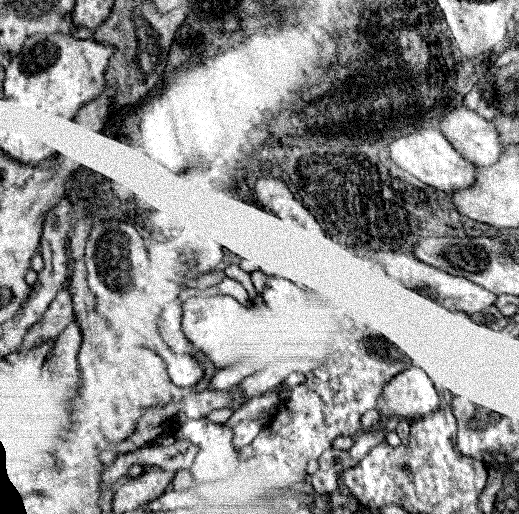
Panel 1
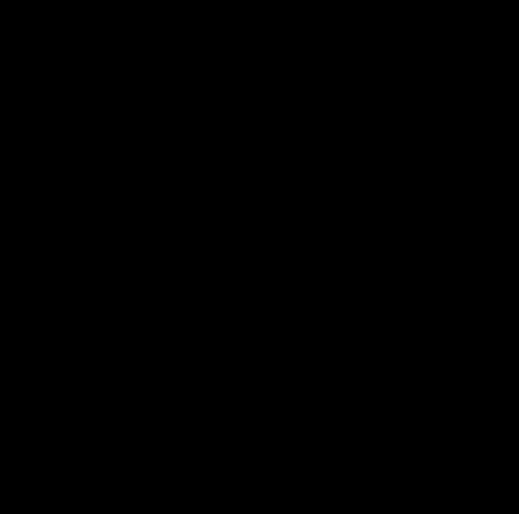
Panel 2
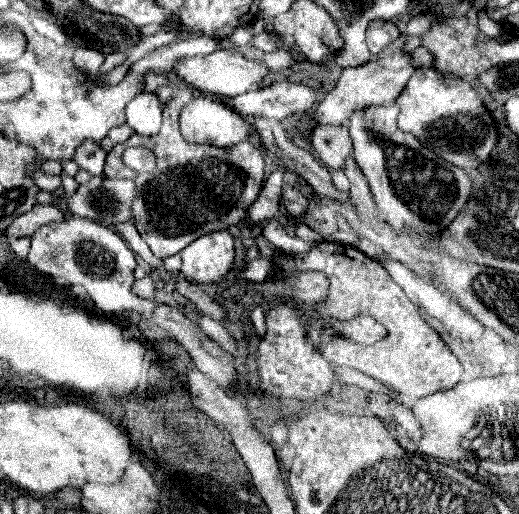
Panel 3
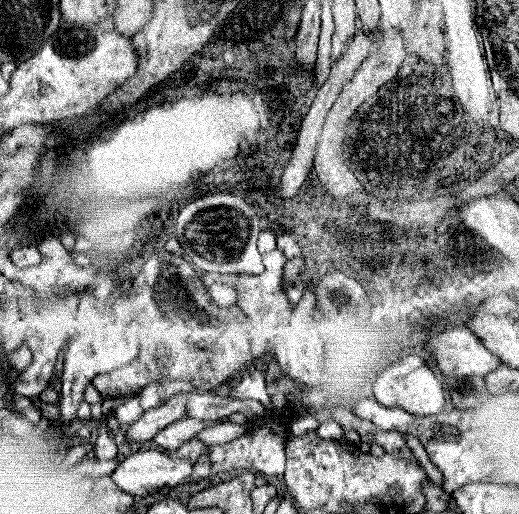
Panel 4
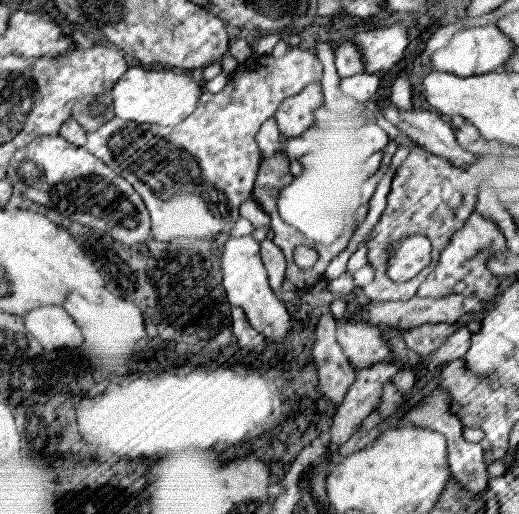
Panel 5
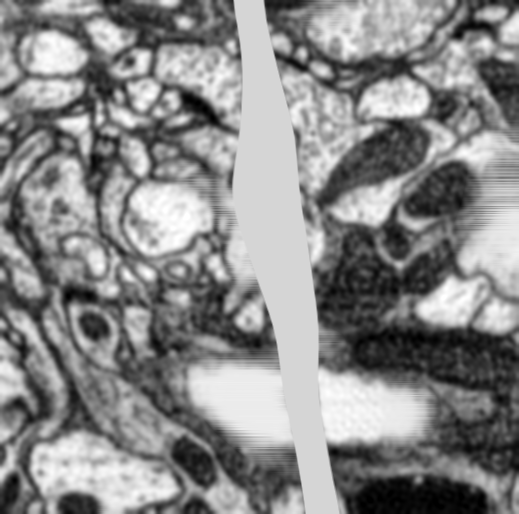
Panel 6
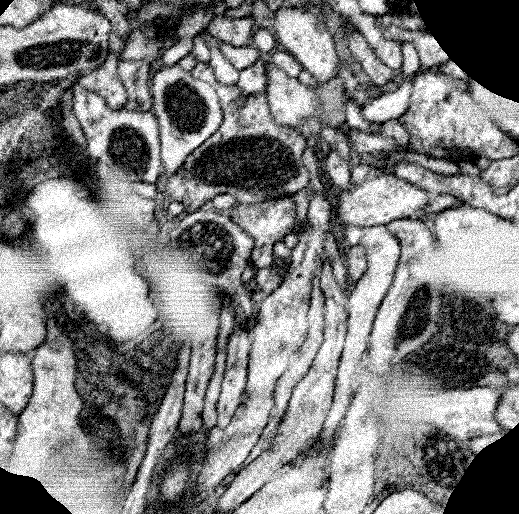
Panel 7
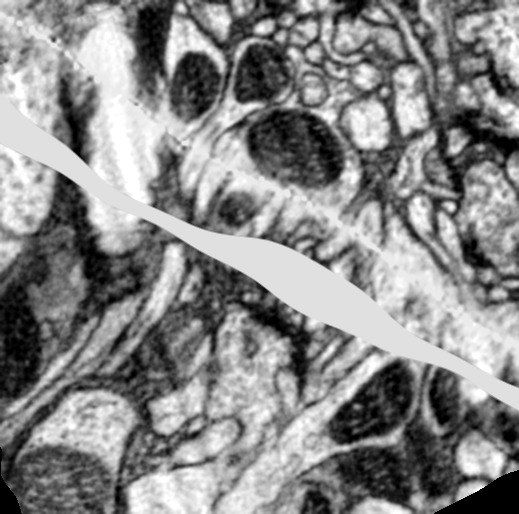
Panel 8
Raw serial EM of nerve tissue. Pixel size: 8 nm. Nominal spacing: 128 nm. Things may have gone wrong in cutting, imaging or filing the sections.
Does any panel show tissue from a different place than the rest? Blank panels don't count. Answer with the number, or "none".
none

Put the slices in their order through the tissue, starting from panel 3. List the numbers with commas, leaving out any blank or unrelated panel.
3, 8, 7, 4, 1, 6, 5

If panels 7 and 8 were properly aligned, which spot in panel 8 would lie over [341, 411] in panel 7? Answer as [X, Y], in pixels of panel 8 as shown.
[257, 449]

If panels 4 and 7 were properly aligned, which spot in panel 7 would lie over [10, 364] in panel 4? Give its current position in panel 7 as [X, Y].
[117, 38]

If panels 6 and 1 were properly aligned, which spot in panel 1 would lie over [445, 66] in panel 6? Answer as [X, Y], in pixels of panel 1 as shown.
[457, 421]

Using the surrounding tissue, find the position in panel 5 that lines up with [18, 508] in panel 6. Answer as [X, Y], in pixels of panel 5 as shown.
[472, 505]

